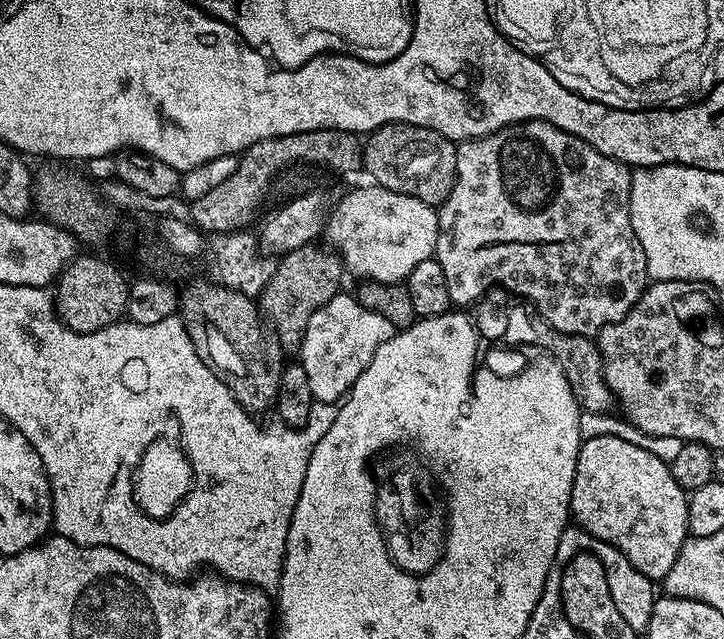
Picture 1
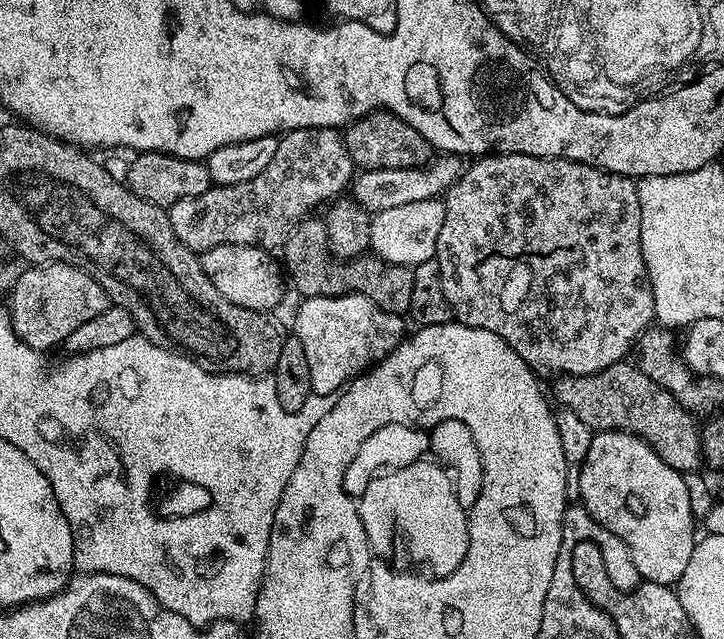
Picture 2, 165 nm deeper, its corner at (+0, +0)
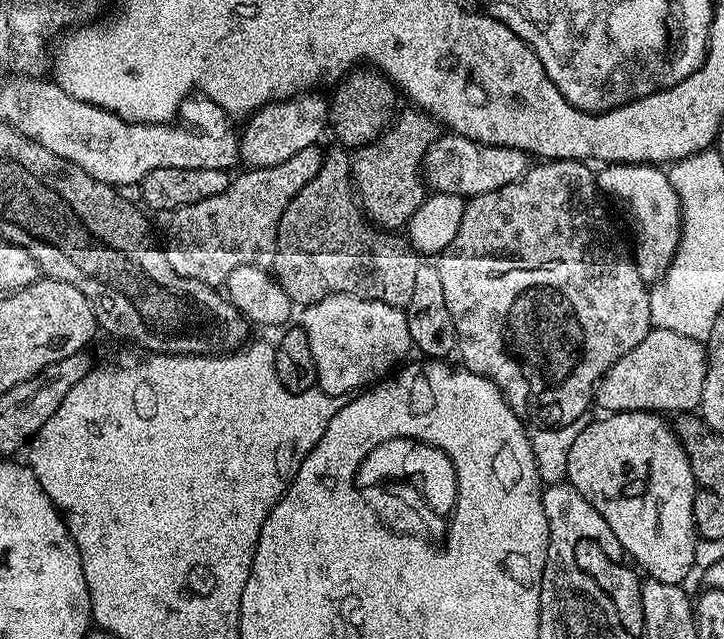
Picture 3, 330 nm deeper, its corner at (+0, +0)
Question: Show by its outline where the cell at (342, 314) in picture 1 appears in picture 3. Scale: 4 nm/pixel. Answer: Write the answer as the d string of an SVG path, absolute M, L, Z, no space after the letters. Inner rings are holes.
M337 292L321 297L305 310L302 320L321 392L341 398L359 393L387 377L410 352L412 339L405 309Z

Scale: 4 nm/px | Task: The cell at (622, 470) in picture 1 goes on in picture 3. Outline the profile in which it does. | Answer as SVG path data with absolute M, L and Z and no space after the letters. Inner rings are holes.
M651 410L647 412L613 412L603 417L605 420L596 420L593 424L585 423L581 427L578 438L574 438L574 446L570 446L570 462L566 462L566 470L568 471L567 483L574 486L574 490L578 490L578 494L582 494L582 498L586 498L586 502L590 502L590 506L594 506L594 510L598 510L598 514L602 514L602 518L606 518L610 530L614 530L618 542L622 542L625 553L630 557L631 563L645 577L657 580L658 582L670 582L671 584L683 585L684 579L692 572L692 563L696 560L696 544L698 545L698 537L696 527L692 518L692 503L694 502L694 494L698 491L698 485L691 472L690 462L687 460L686 450L680 444L679 438L676 436L673 425L667 424L663 415L657 414Z

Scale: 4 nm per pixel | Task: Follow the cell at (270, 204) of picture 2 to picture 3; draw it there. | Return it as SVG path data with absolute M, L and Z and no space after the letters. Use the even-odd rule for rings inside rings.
M317 145L306 146L306 150L298 150L286 162L278 162L278 166L269 168L248 168L240 177L233 179L222 194L214 194L214 198L202 198L202 202L194 202L190 206L182 206L171 213L168 224L168 241L162 244L170 266L182 278L194 278L198 282L219 289L227 282L228 275L238 266L247 264L259 265L268 270L272 267L272 259L276 253L276 231L278 222L286 210L288 203L318 174L324 161L324 152Z

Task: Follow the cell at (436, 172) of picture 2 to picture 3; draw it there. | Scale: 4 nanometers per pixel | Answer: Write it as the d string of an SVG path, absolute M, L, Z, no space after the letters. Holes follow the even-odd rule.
M437 135L436 141L424 152L422 171L429 189L471 198L478 194L490 194L490 190L508 186L528 173L530 156L527 152L510 146L479 144L465 136L447 135Z

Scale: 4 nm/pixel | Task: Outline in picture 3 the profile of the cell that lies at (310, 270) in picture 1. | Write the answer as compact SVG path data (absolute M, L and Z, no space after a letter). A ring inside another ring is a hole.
M401 111L378 139L363 144L350 156L352 183L365 217L373 224L389 230L403 229L414 210L422 206L426 195L426 181L422 171L424 152L438 135L437 121L426 112L411 111Z

